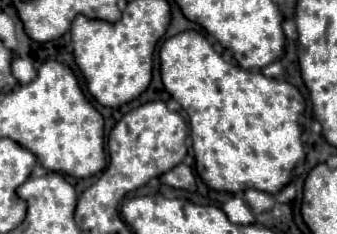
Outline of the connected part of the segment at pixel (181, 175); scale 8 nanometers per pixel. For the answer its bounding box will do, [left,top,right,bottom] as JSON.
[161,164,195,192]

